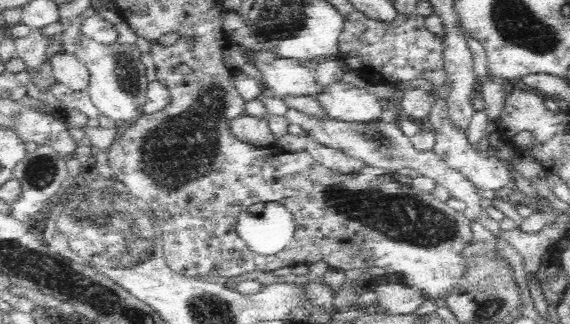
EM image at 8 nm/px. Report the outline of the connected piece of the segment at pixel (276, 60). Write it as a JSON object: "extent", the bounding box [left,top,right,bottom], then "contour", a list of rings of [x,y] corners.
{"extent":[251,51,325,99],"contour":[[[253,51],[251,63],[262,74],[263,82],[274,90],[275,98],[309,96],[317,99],[325,87],[314,80],[313,71],[296,59],[280,58],[274,52]]]}

